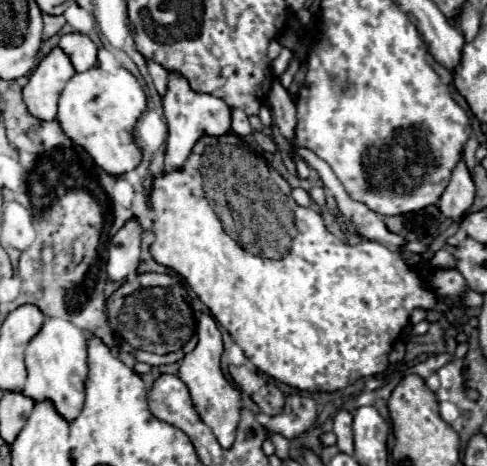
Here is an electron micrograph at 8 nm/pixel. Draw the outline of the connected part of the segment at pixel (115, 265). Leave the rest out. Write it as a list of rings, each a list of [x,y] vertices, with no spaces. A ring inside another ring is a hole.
[[[130,219],[110,241],[110,257],[108,257],[108,279],[124,281],[136,275],[136,267],[140,263],[140,233],[142,227],[136,219]]]

